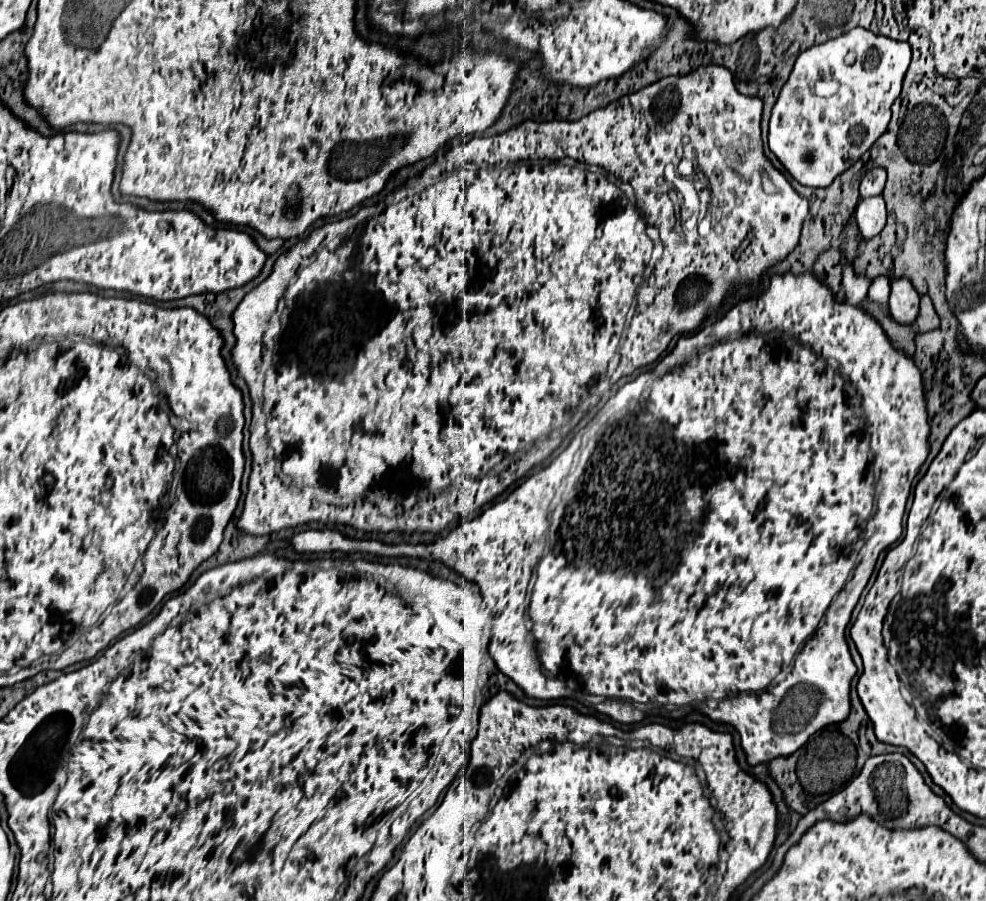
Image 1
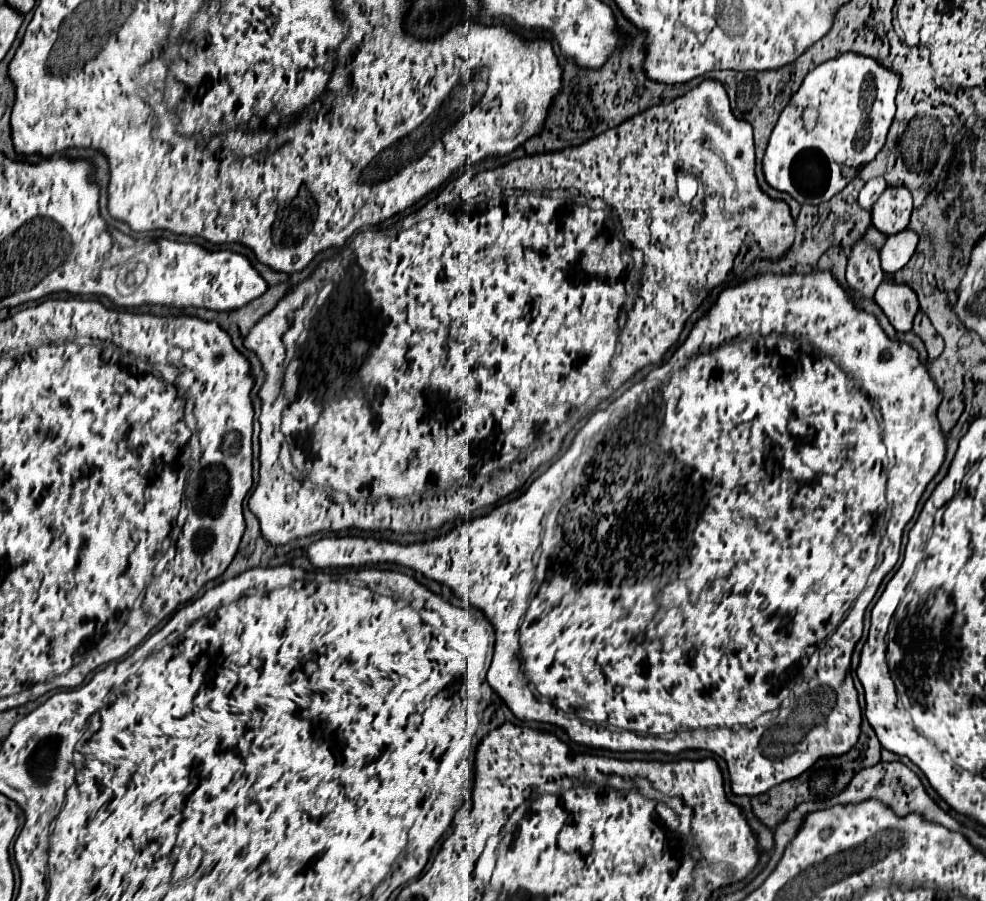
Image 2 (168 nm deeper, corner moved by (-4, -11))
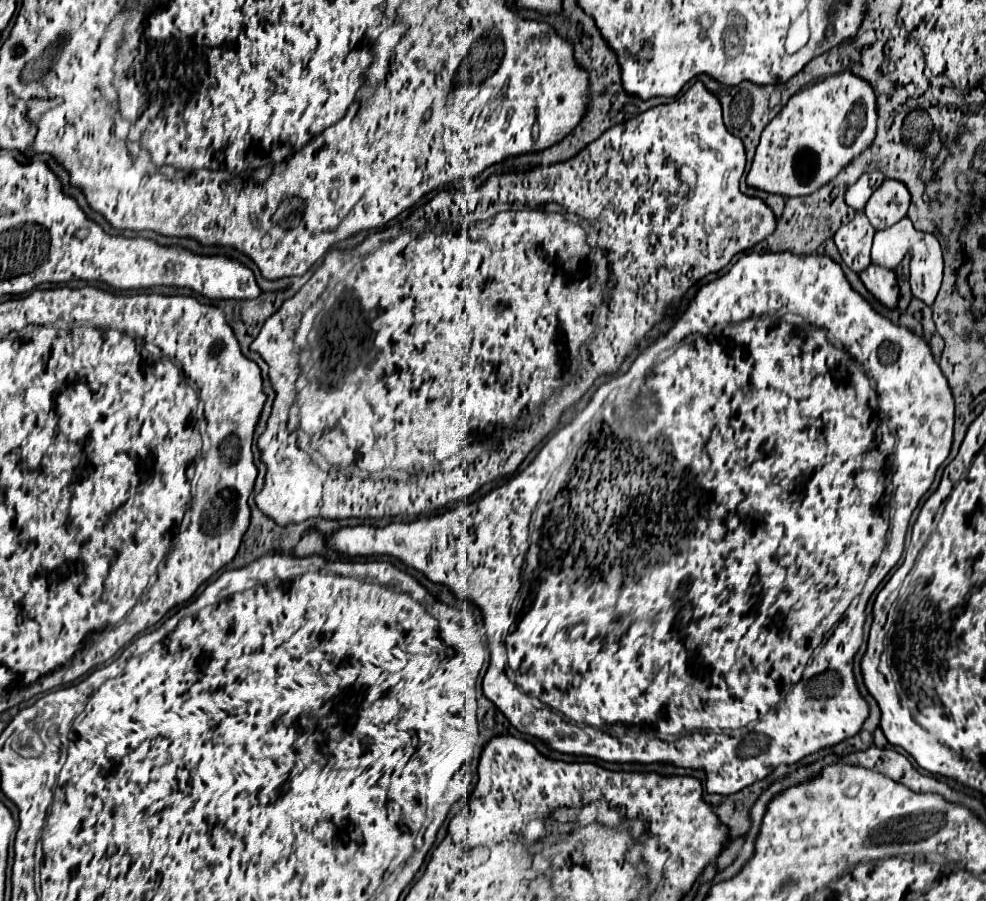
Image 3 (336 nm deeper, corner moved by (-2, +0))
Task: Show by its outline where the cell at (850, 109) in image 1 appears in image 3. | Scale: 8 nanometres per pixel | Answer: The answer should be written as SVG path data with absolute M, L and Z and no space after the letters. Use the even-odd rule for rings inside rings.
M850 68L826 76L824 80L798 90L780 114L764 128L752 168L746 182L754 188L782 194L782 196L806 196L828 184L838 172L848 166L856 156L860 156L876 138L878 126L878 100L874 88L868 80L856 76Z

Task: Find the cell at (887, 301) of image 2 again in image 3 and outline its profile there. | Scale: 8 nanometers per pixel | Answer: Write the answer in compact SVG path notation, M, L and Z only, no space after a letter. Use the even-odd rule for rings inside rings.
M870 264L868 270L864 274L860 274L864 286L868 288L868 292L880 300L886 308L896 310L898 308L898 300L900 300L900 288L898 288L898 280L896 274L888 268Z

